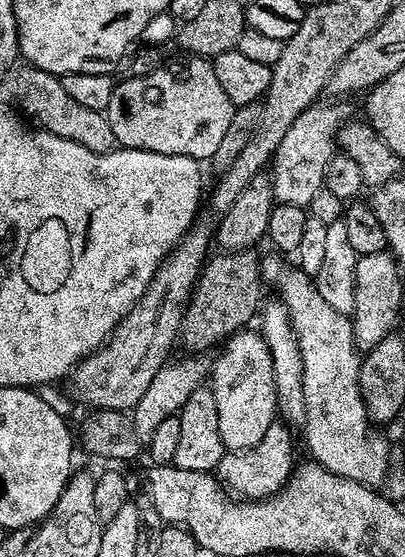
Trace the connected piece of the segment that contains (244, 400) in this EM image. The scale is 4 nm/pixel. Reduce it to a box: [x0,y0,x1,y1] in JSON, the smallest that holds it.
[212,330,278,452]

